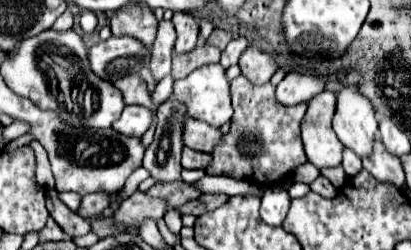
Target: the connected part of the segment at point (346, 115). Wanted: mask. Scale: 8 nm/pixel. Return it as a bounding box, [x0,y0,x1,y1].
[333,85,377,157]

